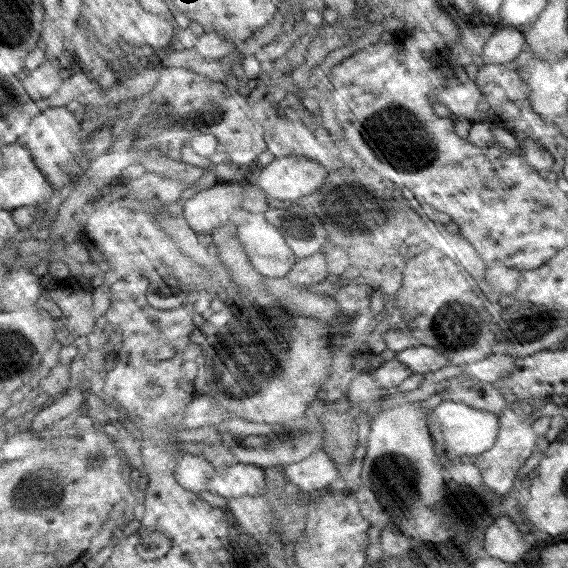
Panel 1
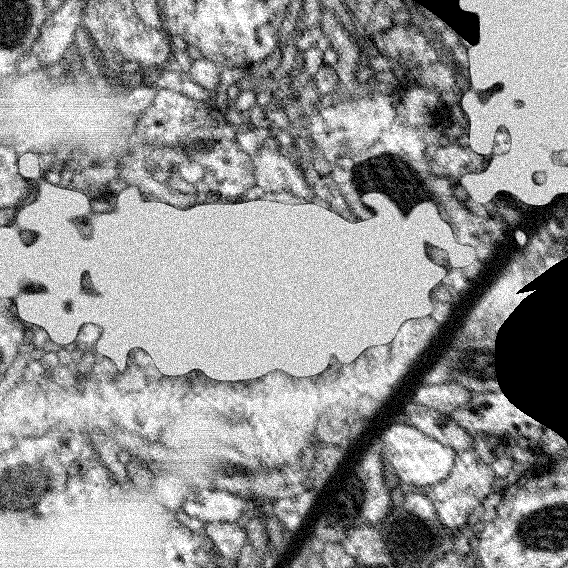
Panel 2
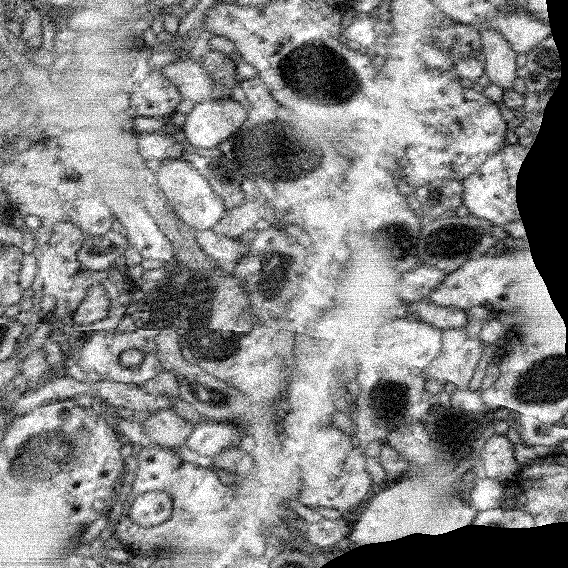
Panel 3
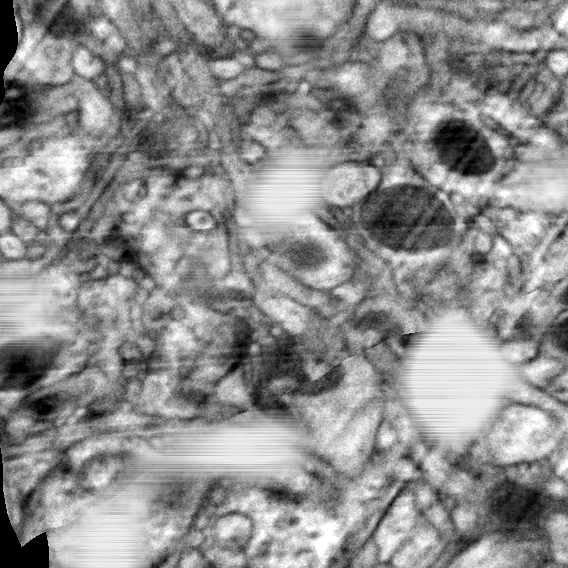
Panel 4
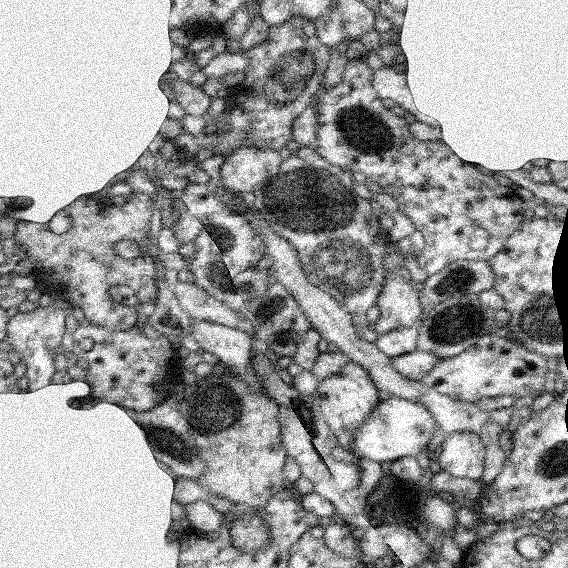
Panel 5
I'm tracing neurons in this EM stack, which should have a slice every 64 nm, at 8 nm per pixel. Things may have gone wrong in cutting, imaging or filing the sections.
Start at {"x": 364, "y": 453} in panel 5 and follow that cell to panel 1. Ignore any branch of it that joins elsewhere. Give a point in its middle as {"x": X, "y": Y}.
{"x": 467, "y": 431}

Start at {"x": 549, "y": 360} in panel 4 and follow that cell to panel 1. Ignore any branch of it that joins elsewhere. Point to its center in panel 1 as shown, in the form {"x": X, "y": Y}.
{"x": 491, "y": 370}

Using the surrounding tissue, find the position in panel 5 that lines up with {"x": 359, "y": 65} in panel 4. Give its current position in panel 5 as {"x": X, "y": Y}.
{"x": 254, "y": 50}

